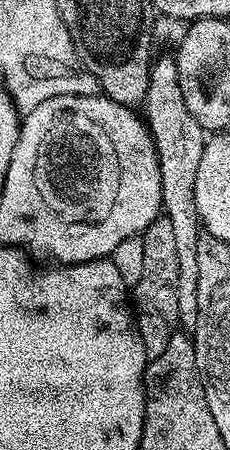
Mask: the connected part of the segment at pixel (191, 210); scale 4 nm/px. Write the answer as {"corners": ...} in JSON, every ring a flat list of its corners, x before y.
{"corners":[[157,56,150,62,149,83,141,106,141,116,151,133,157,151,157,163,161,167,162,212,172,224,176,239,178,263,177,309,182,330,193,331,199,324,197,311,198,252,197,243,203,236,202,224,197,211,195,188,197,187,197,167,201,164,201,151,205,131,189,115,185,107,185,97,181,95,181,83,177,79,177,63,174,56]]}

